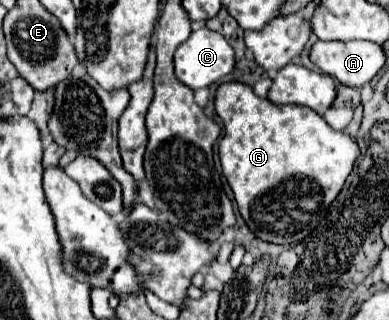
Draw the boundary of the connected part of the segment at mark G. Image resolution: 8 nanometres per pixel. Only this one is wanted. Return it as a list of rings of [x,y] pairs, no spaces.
[[[237,81],[219,85],[215,95],[215,111],[225,129],[219,141],[223,175],[233,189],[239,213],[247,227],[255,233],[257,239],[275,245],[287,245],[305,239],[327,215],[329,205],[343,189],[343,183],[353,171],[353,165],[361,153],[359,145],[351,135],[331,129],[313,109],[297,105],[279,107],[269,99],[257,97],[249,85]]]

